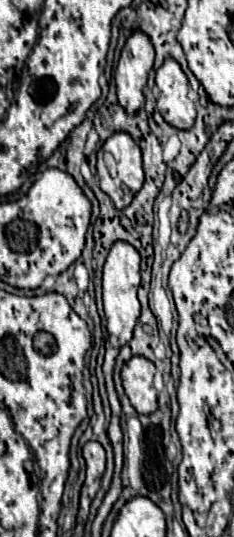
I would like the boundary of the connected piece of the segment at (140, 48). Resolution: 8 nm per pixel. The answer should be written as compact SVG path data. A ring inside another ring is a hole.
M132 31L120 53L116 67L118 101L126 113L136 113L144 105L142 87L154 65L154 45L144 31Z

